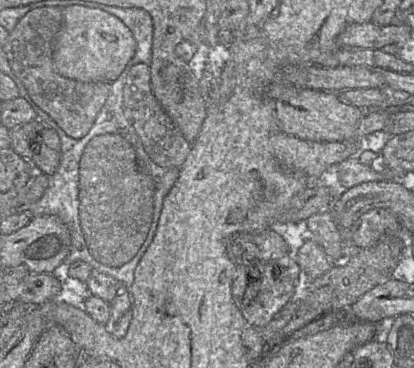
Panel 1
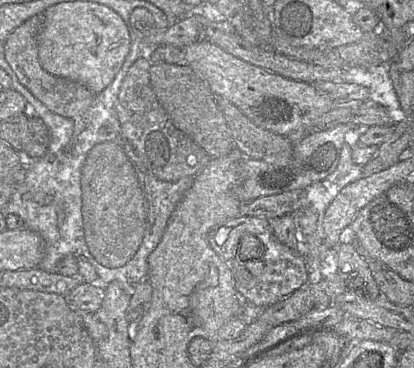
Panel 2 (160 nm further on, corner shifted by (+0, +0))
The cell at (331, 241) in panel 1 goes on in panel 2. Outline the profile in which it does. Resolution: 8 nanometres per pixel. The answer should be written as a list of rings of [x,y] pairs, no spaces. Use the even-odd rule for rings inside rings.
[[[340,242],[337,247],[339,276],[347,290],[360,292],[365,297],[377,298],[380,290],[375,282],[367,262],[358,254],[350,243]]]

